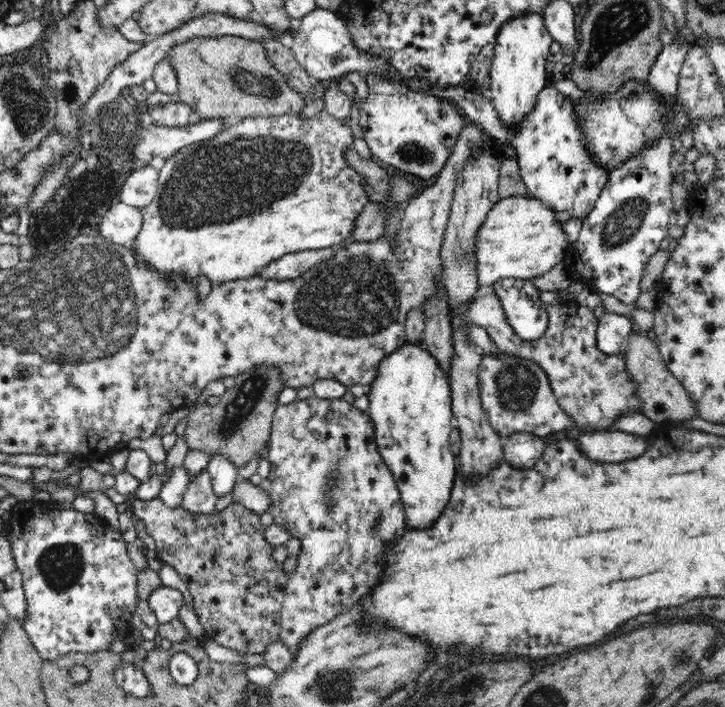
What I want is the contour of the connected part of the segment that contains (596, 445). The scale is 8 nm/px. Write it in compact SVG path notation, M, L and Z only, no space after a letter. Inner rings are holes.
M620 431L586 432L577 438L578 448L594 462L622 462L639 457L651 443L648 435Z

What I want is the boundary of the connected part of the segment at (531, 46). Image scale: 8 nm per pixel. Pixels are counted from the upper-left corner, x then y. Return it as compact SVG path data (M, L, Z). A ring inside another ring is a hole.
M526 13L505 22L495 38L494 56L489 68L487 95L504 128L515 131L535 109L538 93L545 87L546 58L555 40L545 27L542 15Z

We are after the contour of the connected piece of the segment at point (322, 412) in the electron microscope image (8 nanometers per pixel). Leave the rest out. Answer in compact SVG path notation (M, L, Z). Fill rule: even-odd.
M311 395L306 399L297 398L294 402L286 405L278 404L273 416L270 438L266 444L268 450L267 460L270 462L271 467L269 475L260 486L271 495L269 511L274 516L273 522L280 526L287 526L291 538L300 538L301 540L301 549L297 554L297 566L292 573L288 574L285 597L281 608L282 628L280 630L280 639L284 641L284 645L294 654L298 651L300 642L303 642L303 639L307 638L312 630L325 626L332 622L334 618L345 613L353 604L360 602L366 595L366 592L372 588L376 578L382 574L386 544L400 538L404 534L405 510L399 488L397 487L397 480L381 459L378 449L376 449L376 441L374 441L372 432L373 425L369 421L366 411L359 410L350 402L344 401L344 399L334 398L328 400Z

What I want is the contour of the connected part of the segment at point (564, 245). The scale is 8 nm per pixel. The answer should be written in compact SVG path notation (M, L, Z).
M529 195L500 198L477 234L478 283L483 291L487 291L492 284L504 278L534 280L561 261L566 262L571 249L572 243L564 232L563 224L546 203Z

